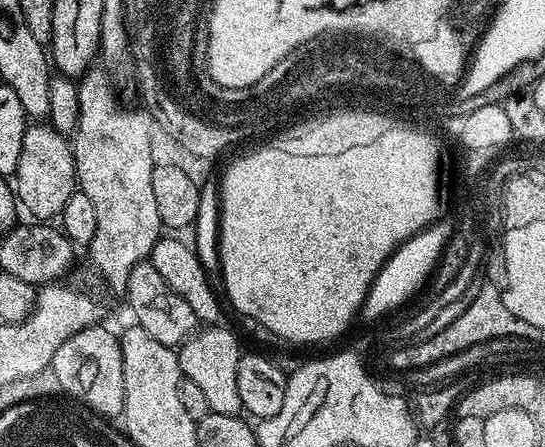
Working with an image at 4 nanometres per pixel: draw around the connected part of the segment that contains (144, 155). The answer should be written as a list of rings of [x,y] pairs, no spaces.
[[[89,69],[78,82],[78,124],[76,133],[71,135],[76,180],[78,188],[86,192],[86,197],[94,203],[98,219],[98,232],[86,248],[86,254],[92,266],[104,277],[104,282],[117,296],[123,295],[126,280],[130,280],[130,271],[138,263],[151,255],[154,244],[162,236],[158,204],[154,201],[154,172],[151,160],[151,144],[154,123],[151,114],[143,108],[127,110],[116,103],[116,90],[112,87],[112,78],[104,70]]]

